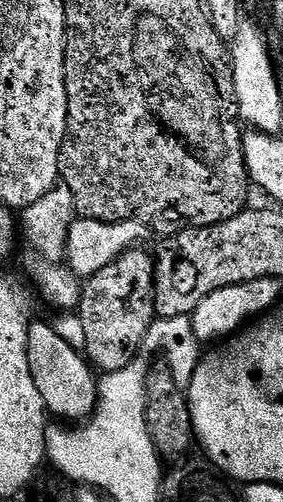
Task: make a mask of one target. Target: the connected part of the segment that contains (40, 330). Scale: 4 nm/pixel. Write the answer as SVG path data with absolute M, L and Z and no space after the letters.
M35 319L28 330L26 349L28 370L32 370L32 382L36 382L36 390L40 390L40 398L44 398L44 406L51 417L62 422L85 421L98 404L95 369L75 345L64 342L61 331L53 323L50 324Z

